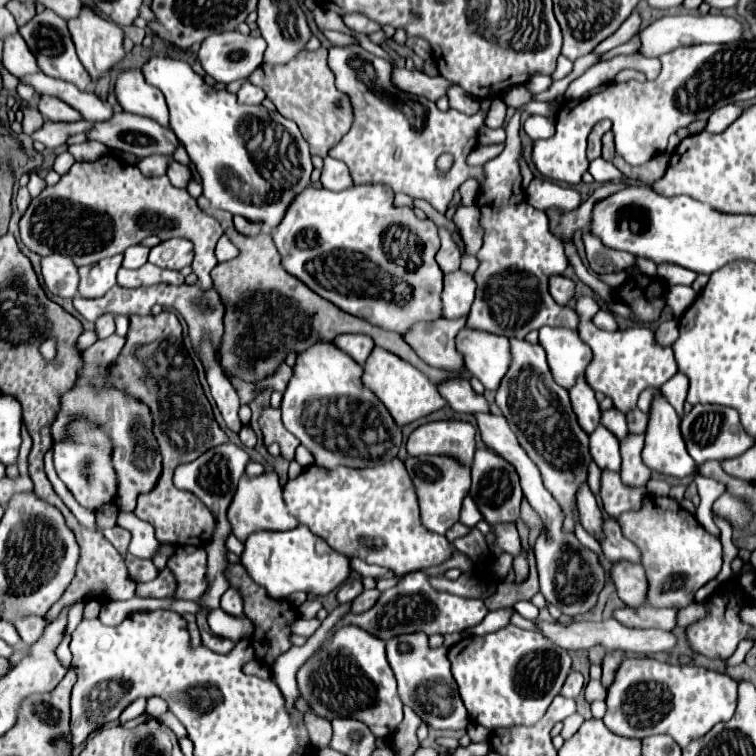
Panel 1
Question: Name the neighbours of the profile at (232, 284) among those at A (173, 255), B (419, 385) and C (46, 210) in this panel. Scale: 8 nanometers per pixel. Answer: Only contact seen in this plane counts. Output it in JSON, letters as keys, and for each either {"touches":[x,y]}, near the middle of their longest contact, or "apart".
{"A":"apart","B":{"touches":[407,361]},"C":{"touches":[217,221]}}

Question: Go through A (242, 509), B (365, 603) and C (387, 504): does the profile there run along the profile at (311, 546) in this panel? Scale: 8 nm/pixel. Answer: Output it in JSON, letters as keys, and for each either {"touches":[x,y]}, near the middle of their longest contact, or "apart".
{"A":{"touches":[271,530]},"B":"apart","C":{"touches":[325,541]}}

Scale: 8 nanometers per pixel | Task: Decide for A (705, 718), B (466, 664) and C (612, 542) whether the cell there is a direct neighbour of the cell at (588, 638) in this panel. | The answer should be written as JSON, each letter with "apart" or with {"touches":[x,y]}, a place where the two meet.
{"A":{"touches":[642,655]},"B":{"touches":[553,641]},"C":"apart"}

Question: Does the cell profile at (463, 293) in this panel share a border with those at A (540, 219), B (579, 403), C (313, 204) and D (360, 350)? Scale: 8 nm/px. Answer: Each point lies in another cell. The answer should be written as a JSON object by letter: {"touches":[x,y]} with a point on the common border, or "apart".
{"A":{"touches":[474,294]},"B":"apart","C":{"touches":[440,295]},"D":"apart"}

